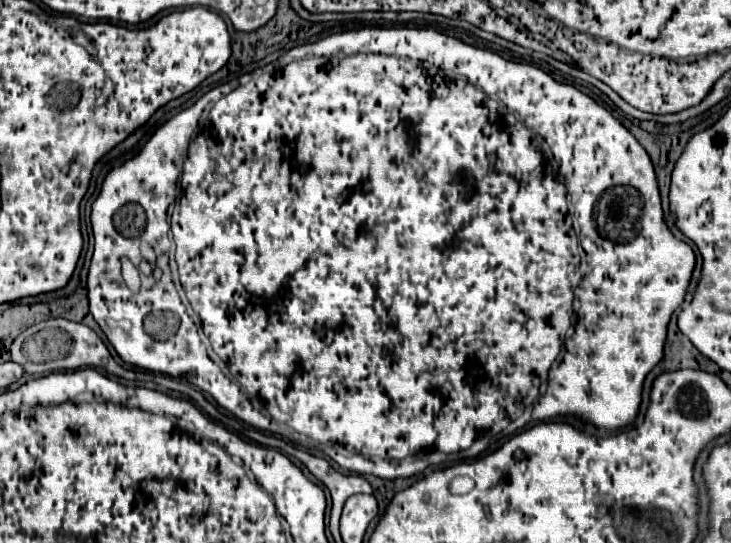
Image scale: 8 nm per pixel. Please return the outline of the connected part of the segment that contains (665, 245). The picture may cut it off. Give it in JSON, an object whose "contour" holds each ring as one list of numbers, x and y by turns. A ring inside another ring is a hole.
{"contour":[[364,26,361,30,333,34,319,42,289,50,279,60,249,74,249,78,239,78,207,92,191,108,165,122,135,158,109,172,93,204,91,226,95,236,95,252,87,278,91,314,123,362,173,378,185,378,209,392,221,408,243,422,283,436,297,446,305,448,307,444,309,450,327,454,349,472,373,474,385,480,409,478,423,472,427,466,447,462,447,454,469,452,461,446,471,448,479,438,497,438,499,432,519,418,537,398,535,420,575,414,605,430,631,424,641,404,643,380,663,358,669,318,683,302,695,266,691,246,677,240,663,220,661,196,649,154,605,108,577,88,555,82,535,66,507,62,499,54,469,46,432,28,407,26],[223,88,233,90,223,96],[541,142,549,146,553,160,557,160,565,185,559,183,547,160,549,156,541,154],[177,182,181,190,175,196],[569,190,573,214,579,220,579,232,573,228,573,216,567,206],[171,202,175,202,175,206,169,224,167,210],[169,230,173,230,175,236,179,276,193,316,187,314,179,294,173,294,175,284,169,282],[581,234,587,256,585,270,581,270,579,254],[143,242,151,244,159,256,159,278,155,278,155,274,141,274,141,288,133,292,121,276,121,258,129,258,139,266,143,260,139,246],[573,302,577,302,575,332,571,338,565,338,573,320],[201,332,209,340,211,352,203,344]]}

